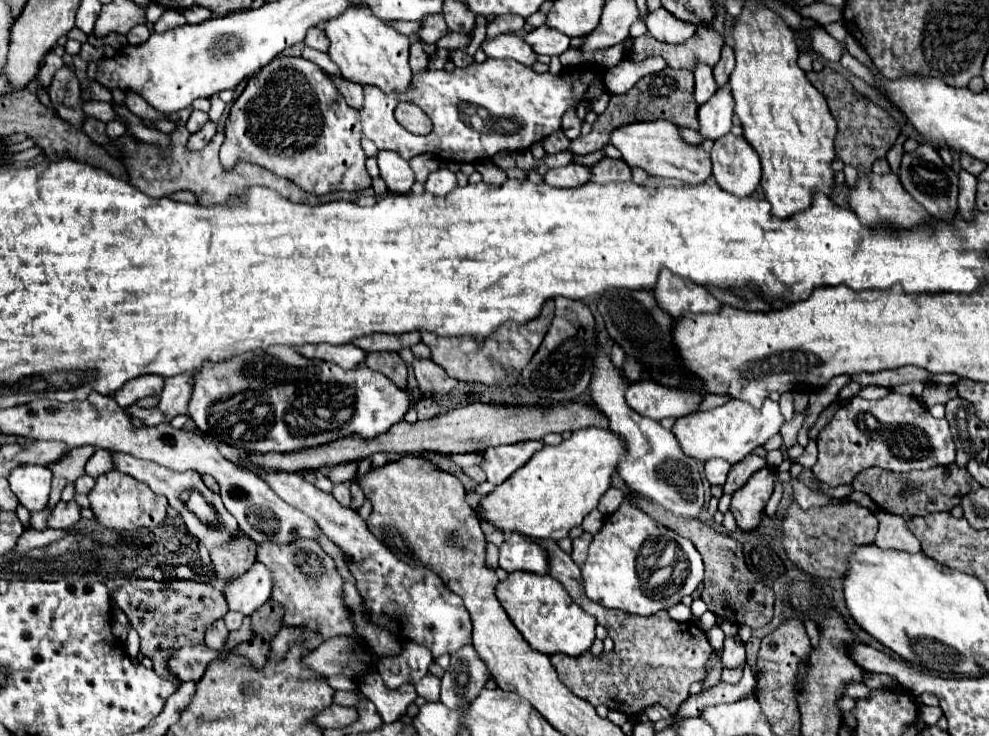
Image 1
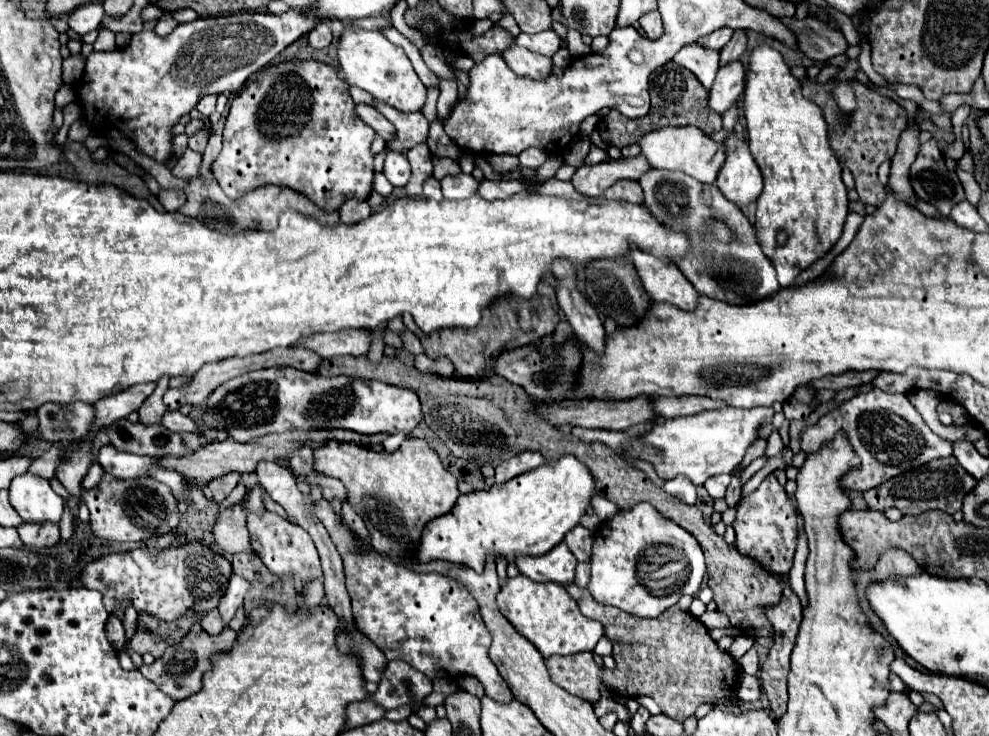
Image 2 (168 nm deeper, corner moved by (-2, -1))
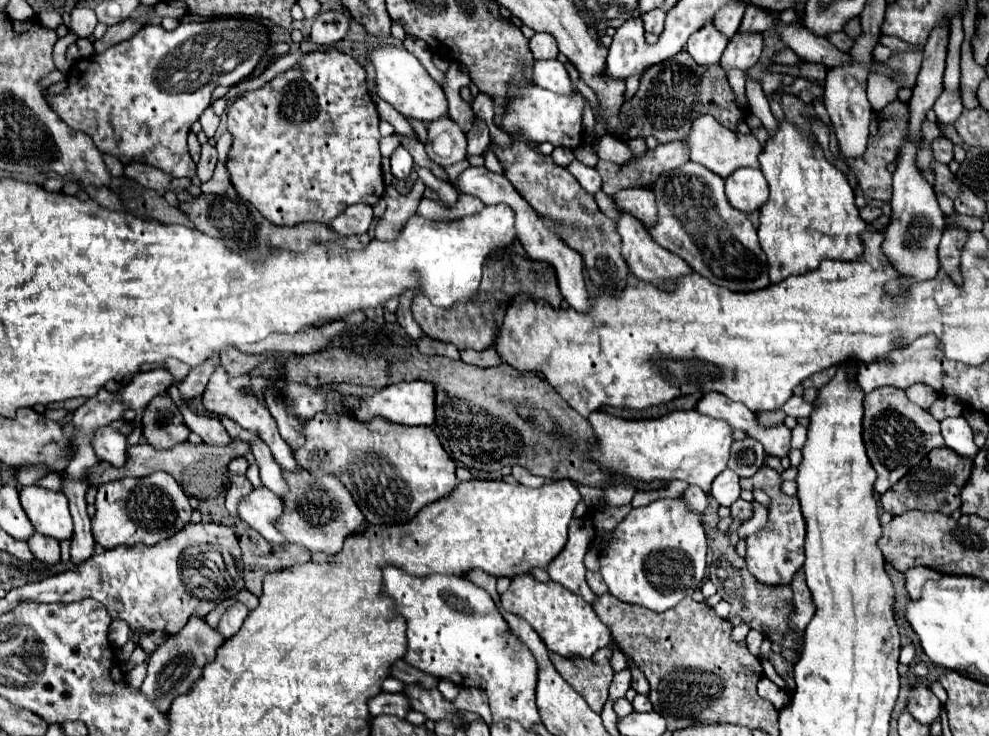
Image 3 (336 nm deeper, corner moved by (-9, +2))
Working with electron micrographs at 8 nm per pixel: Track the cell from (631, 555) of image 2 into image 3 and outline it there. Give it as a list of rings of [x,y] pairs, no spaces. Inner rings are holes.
[[[658,499],[644,507],[634,507],[614,529],[612,541],[600,551],[600,573],[610,587],[610,593],[624,603],[648,607],[652,611],[668,611],[684,597],[700,589],[706,569],[706,535],[702,519],[692,513],[682,499]]]

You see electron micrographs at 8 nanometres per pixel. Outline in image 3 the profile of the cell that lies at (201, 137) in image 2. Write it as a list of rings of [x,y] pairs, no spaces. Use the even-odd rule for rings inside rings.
[[[210,143],[202,145],[202,157],[200,157],[200,163],[198,163],[198,179],[200,179],[202,183],[212,177],[216,163],[218,163],[216,149],[214,149]]]

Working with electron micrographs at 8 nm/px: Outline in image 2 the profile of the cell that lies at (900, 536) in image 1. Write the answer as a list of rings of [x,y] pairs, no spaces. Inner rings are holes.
[[[889,548],[879,558],[877,566],[871,570],[875,580],[891,578],[893,574],[917,574],[921,566],[915,562],[915,558],[903,550],[903,548]]]

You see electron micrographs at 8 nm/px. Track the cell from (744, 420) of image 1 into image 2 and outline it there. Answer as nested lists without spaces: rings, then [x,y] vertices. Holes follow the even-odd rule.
[[[725,406],[725,408],[719,408],[719,410],[703,410],[703,412],[693,414],[693,416],[679,416],[679,418],[673,418],[673,420],[659,422],[643,438],[647,438],[647,442],[651,442],[653,446],[659,446],[659,450],[663,450],[665,454],[663,454],[663,458],[643,458],[643,460],[649,460],[655,466],[655,470],[661,478],[673,478],[673,476],[683,474],[683,476],[691,478],[691,482],[695,482],[695,486],[699,486],[711,476],[731,474],[741,464],[741,460],[743,460],[745,452],[749,450],[749,446],[759,438],[759,428],[763,424],[769,424],[773,420],[773,416],[775,416],[773,408],[739,410],[739,408]]]

